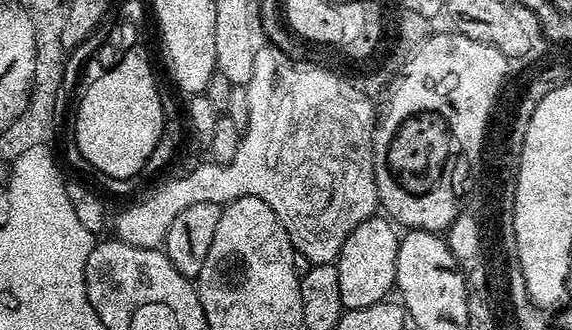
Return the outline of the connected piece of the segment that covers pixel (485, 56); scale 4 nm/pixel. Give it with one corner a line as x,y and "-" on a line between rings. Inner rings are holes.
433,33
393,76
379,100
372,138
376,188
380,207
388,210
389,220
395,221
401,228
414,231
444,233
452,226
457,186
466,176
473,156
476,156
484,116
503,72
504,60
496,54
496,47
489,43
482,47
468,42
463,35

